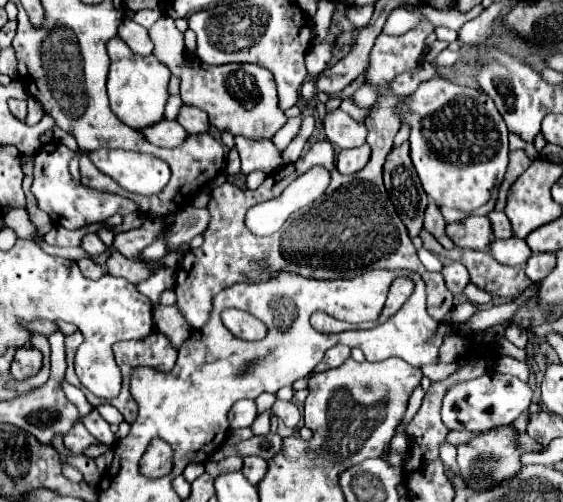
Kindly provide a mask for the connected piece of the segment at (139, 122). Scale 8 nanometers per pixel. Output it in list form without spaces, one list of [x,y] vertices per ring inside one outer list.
[[[116,35],[106,43],[110,55],[110,71],[108,71],[108,99],[114,115],[132,129],[144,129],[154,125],[164,115],[164,105],[168,99],[168,81],[170,71],[156,57],[142,57],[132,53],[132,49]]]

